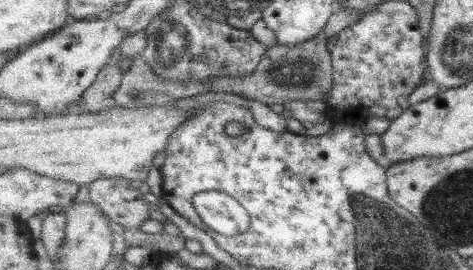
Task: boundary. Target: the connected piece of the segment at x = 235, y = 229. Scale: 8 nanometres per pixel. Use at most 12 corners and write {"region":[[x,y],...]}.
{"region":[[221,191],[196,194],[202,219],[224,235],[251,230],[252,216]]}

